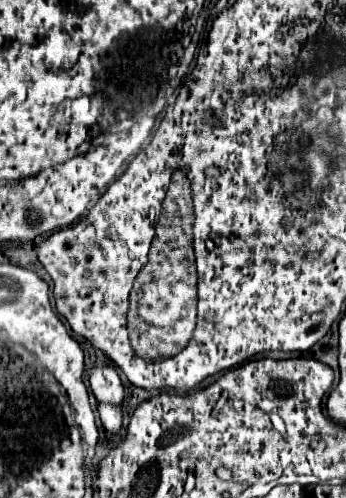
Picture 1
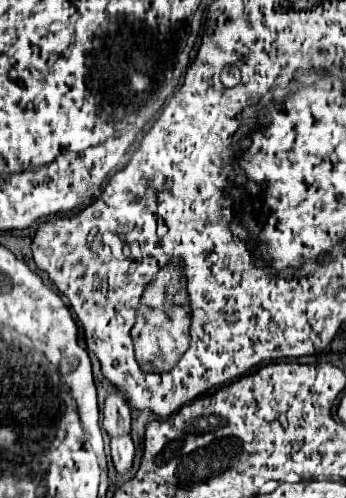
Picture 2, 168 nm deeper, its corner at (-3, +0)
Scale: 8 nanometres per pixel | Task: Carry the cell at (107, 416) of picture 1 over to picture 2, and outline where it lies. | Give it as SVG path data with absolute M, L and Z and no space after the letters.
M131 435L111 437L111 457L119 473L127 473L131 469L133 455L135 455L135 447L131 441Z

